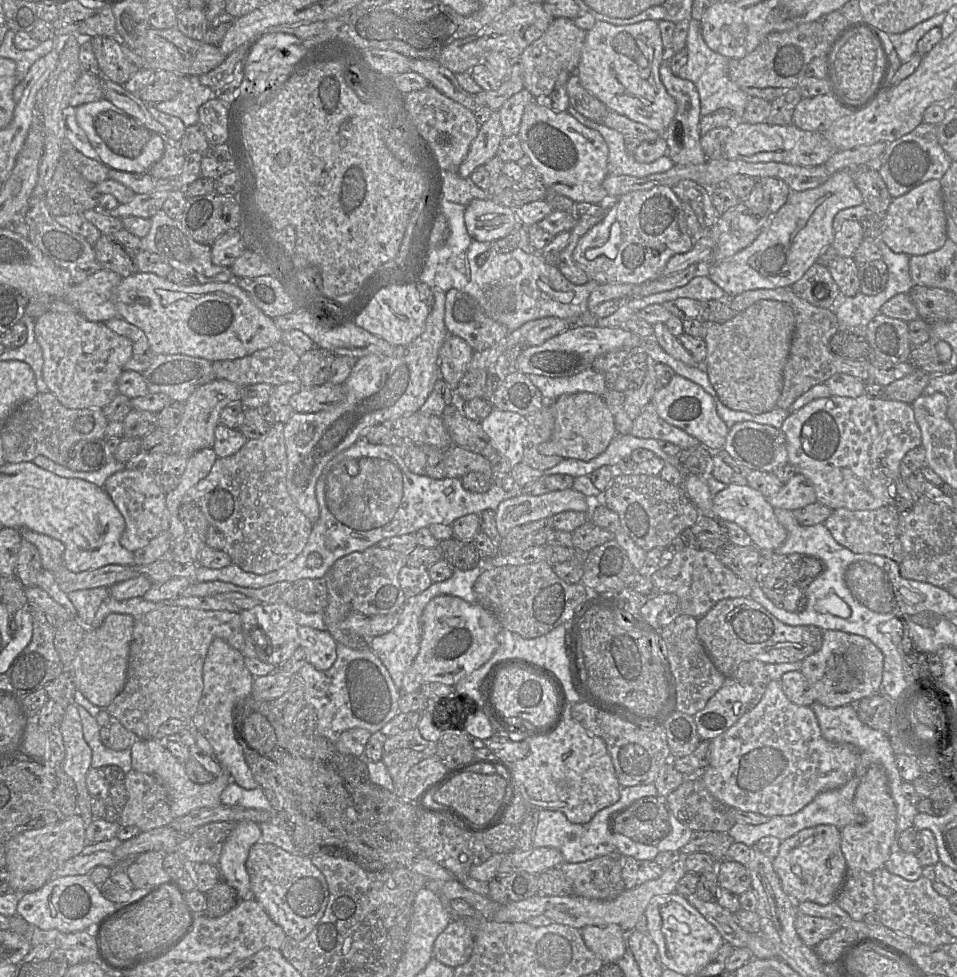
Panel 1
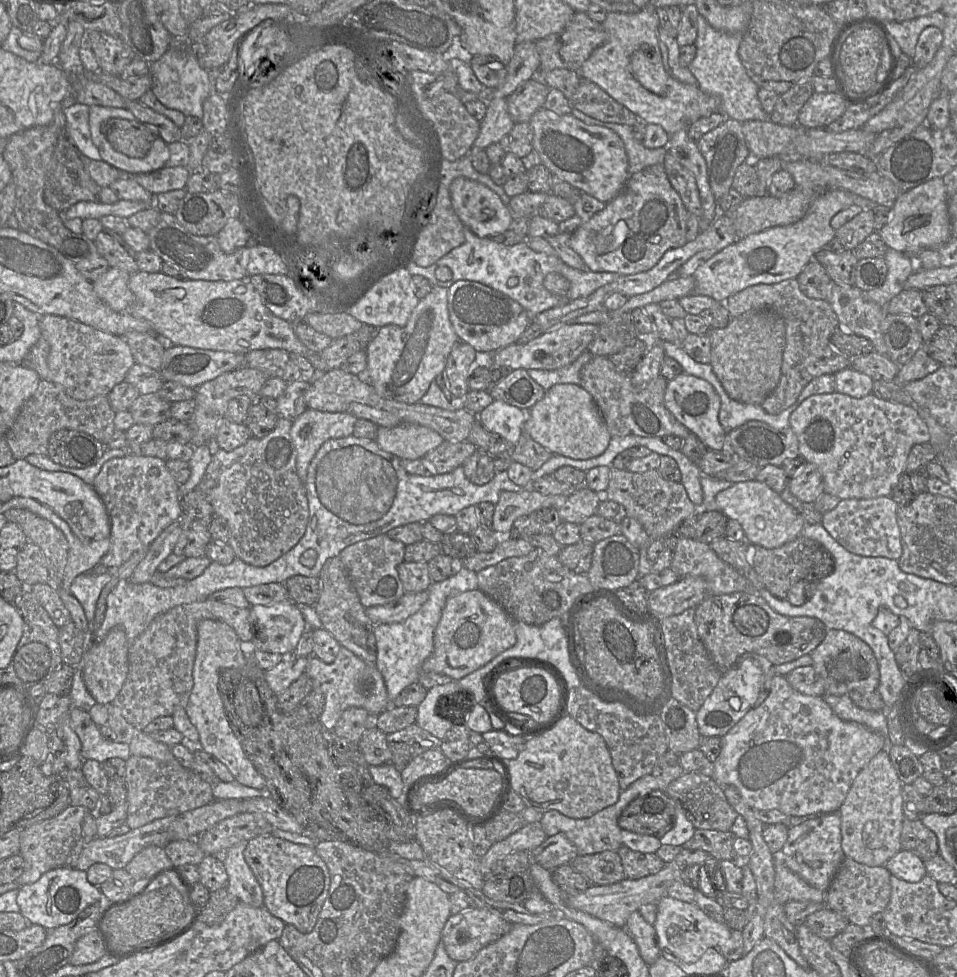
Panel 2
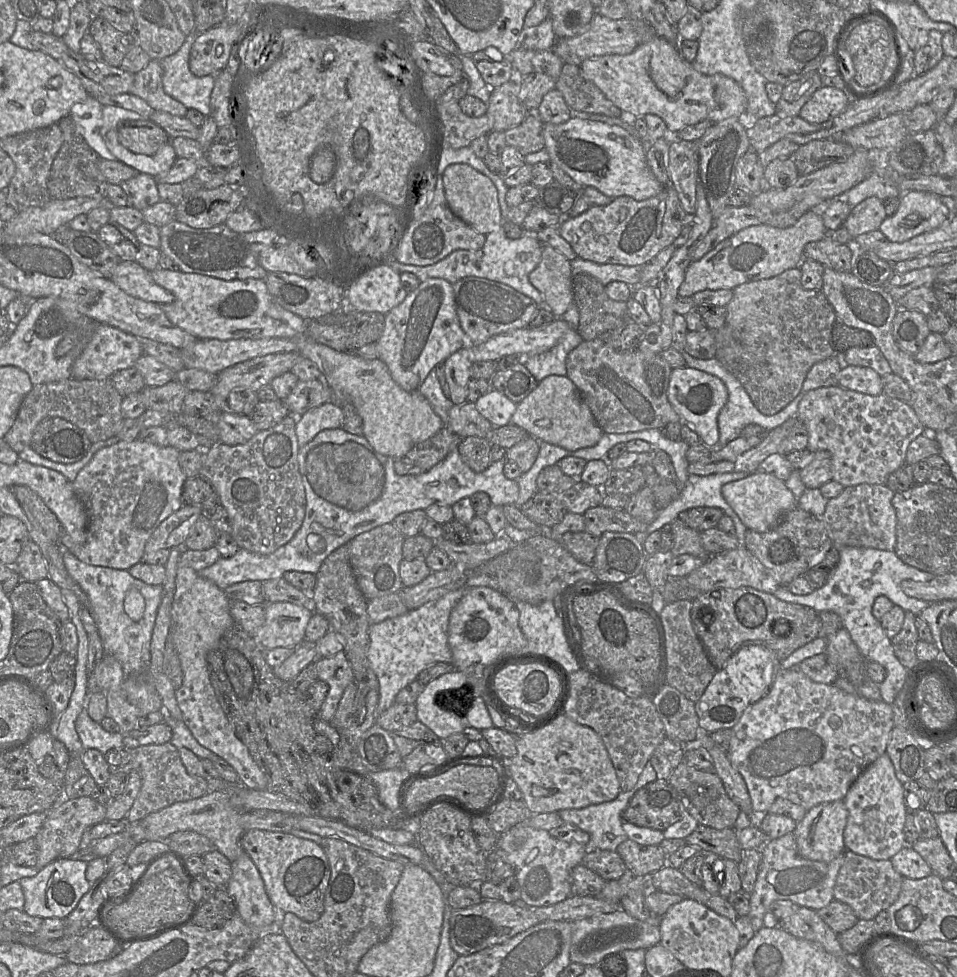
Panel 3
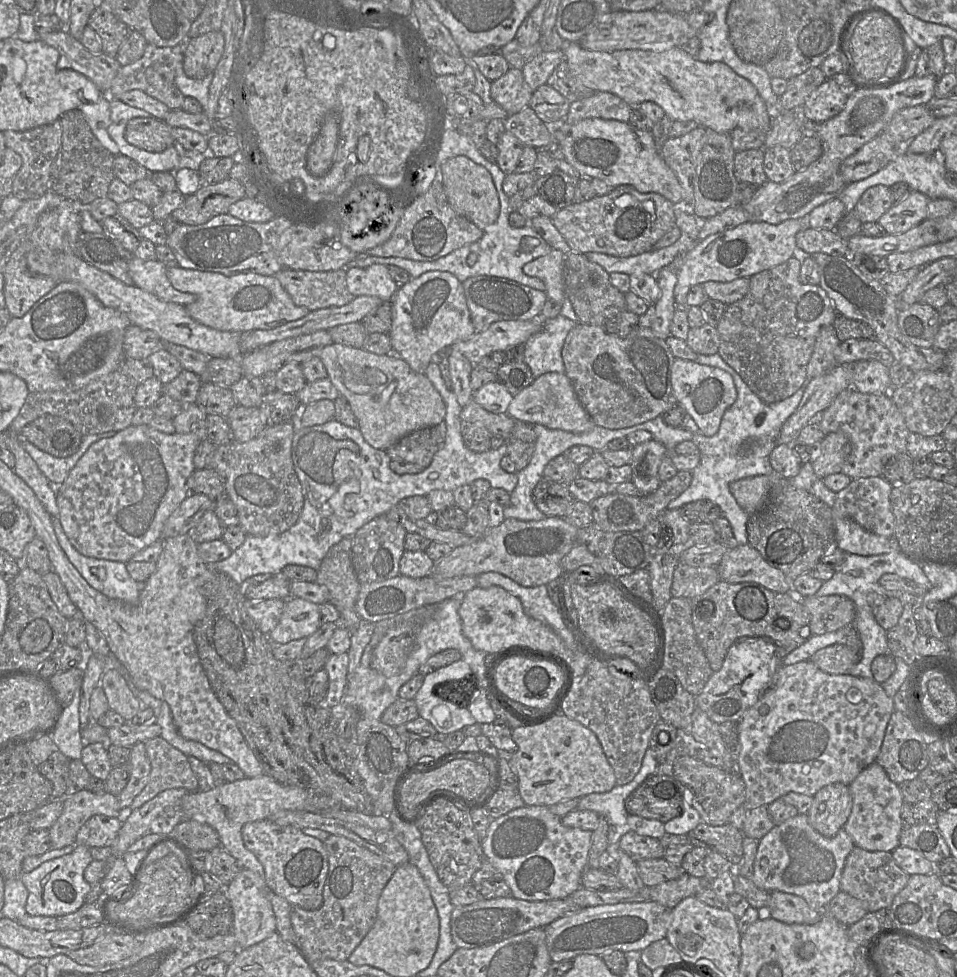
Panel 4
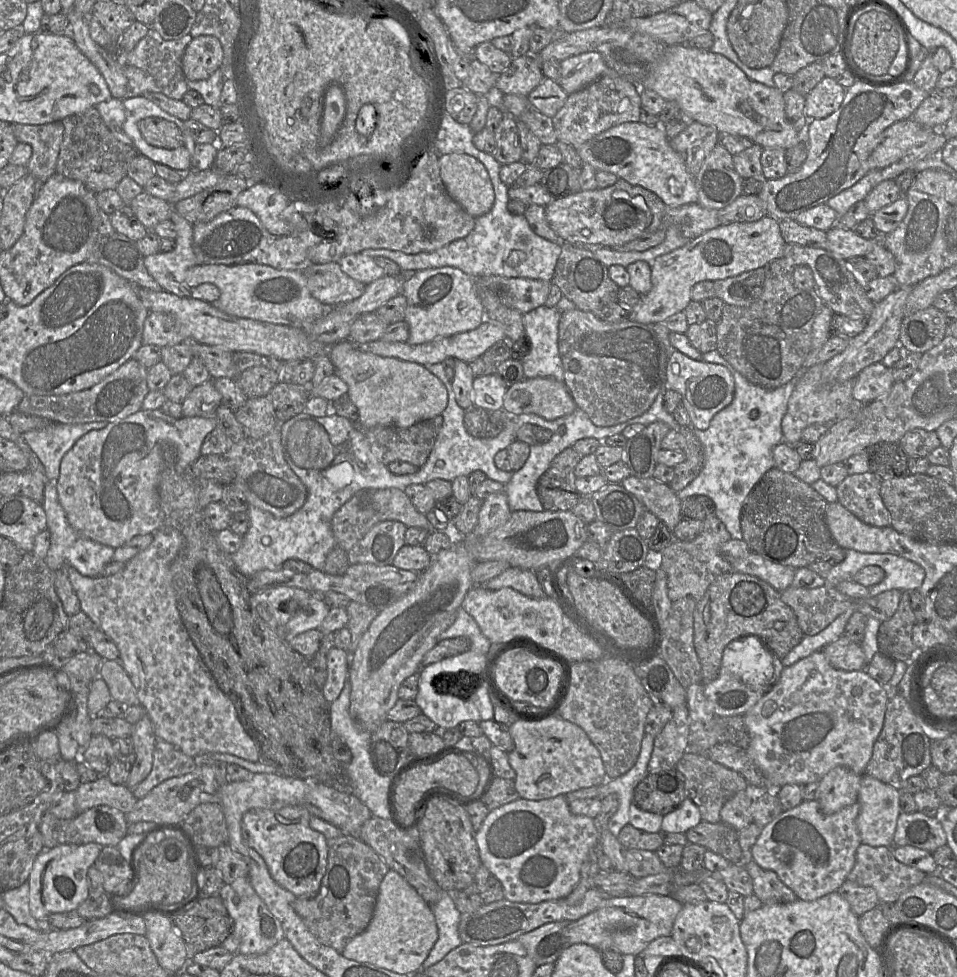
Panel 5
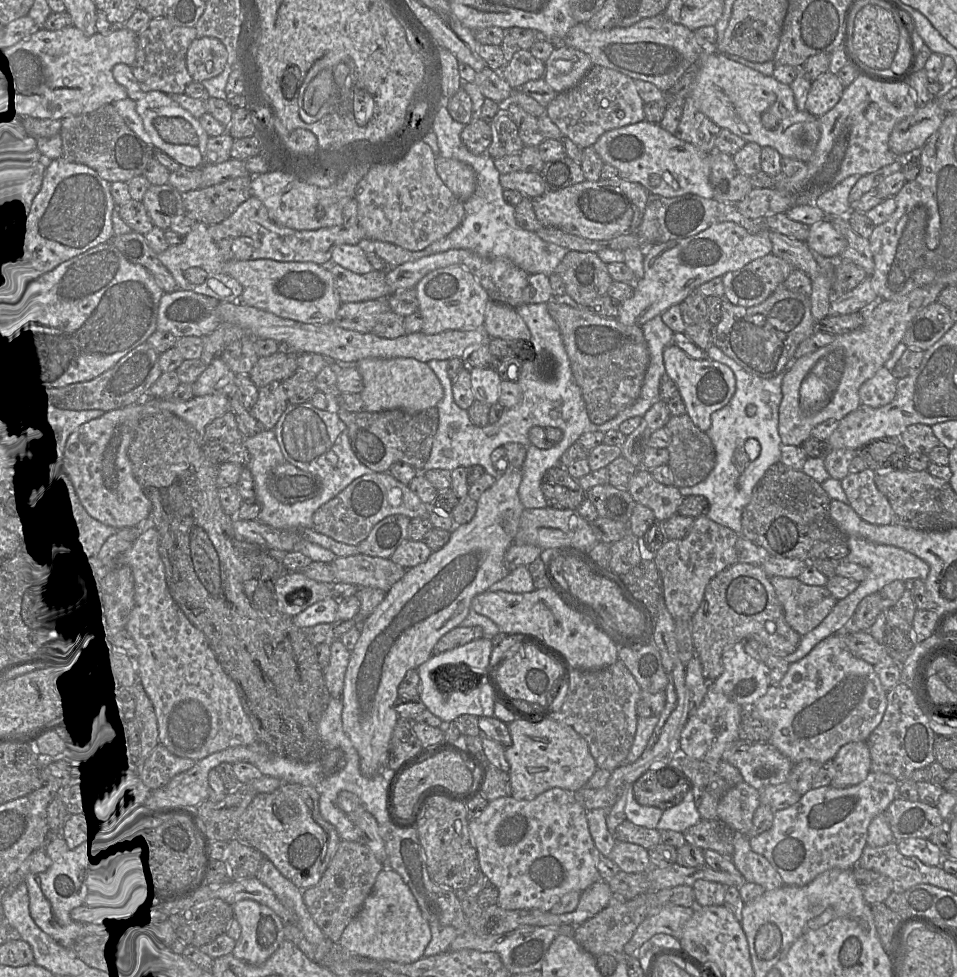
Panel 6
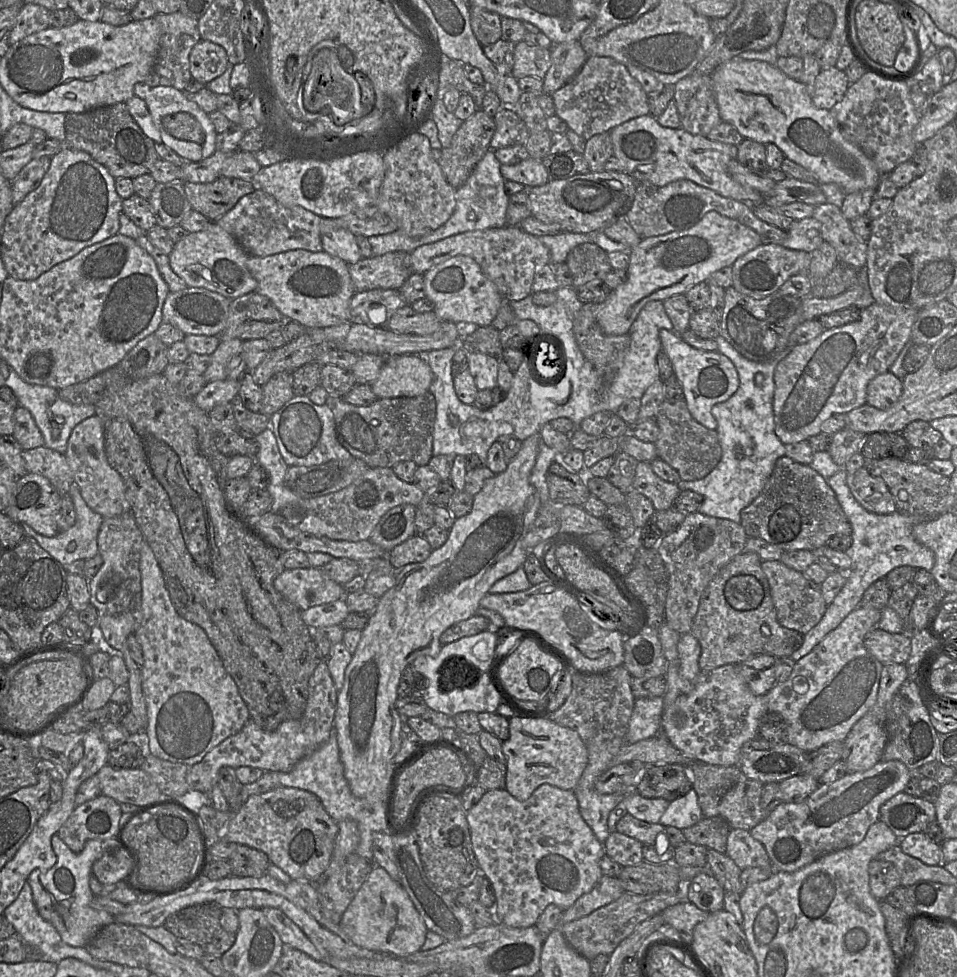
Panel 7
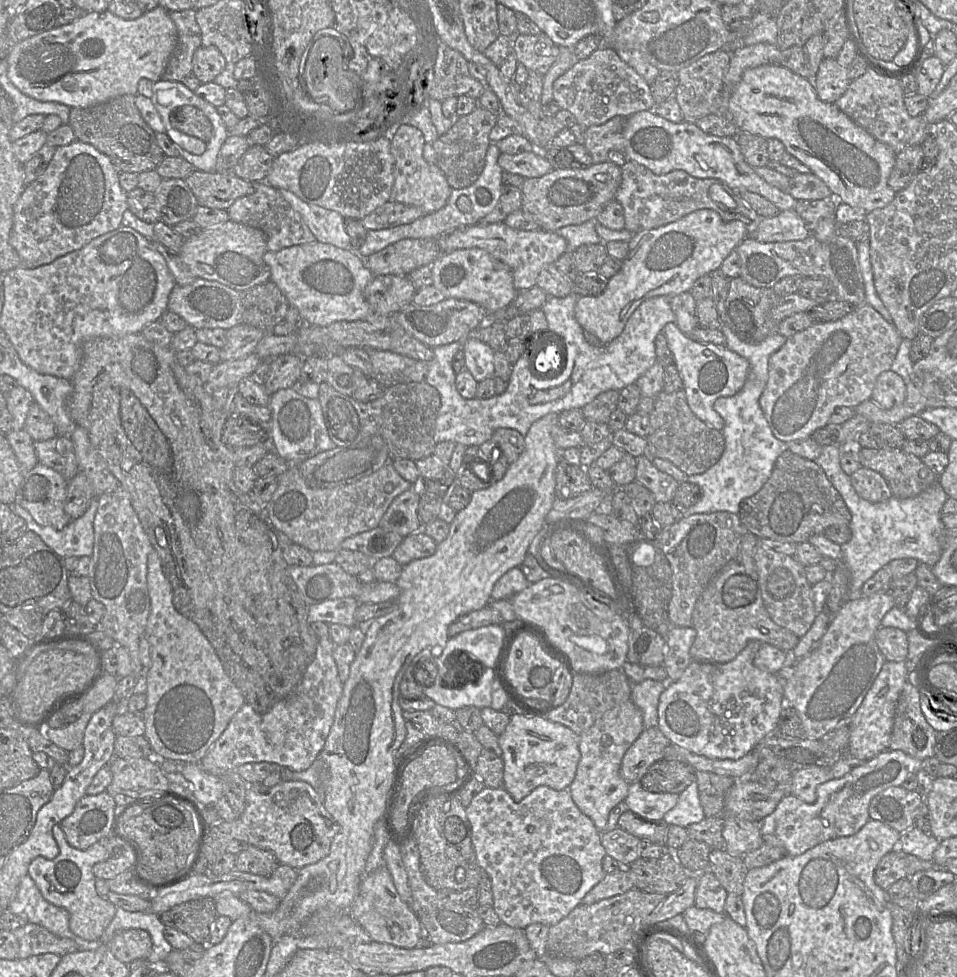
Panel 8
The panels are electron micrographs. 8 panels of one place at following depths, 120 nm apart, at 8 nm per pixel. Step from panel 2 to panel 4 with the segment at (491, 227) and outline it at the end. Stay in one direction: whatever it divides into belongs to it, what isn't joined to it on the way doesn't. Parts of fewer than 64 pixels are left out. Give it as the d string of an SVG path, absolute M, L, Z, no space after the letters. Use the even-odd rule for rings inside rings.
M459 155L441 165L445 196L453 210L474 223L481 230L493 224L500 212L498 193L489 171L470 158Z

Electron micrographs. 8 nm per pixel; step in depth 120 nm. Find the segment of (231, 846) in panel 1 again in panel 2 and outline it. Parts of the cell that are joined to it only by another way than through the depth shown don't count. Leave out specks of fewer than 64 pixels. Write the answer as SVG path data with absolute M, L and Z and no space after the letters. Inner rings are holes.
M248 841L230 847L221 857L228 874L227 889L240 902L253 907L263 907L262 888L244 858Z

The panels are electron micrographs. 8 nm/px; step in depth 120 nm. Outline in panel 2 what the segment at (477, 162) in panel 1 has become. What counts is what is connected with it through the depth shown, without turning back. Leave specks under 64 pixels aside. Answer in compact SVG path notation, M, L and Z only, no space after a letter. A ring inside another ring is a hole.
M490 98L487 111L480 122L480 131L473 146L486 149L489 145L498 143L514 126L507 107L506 98Z

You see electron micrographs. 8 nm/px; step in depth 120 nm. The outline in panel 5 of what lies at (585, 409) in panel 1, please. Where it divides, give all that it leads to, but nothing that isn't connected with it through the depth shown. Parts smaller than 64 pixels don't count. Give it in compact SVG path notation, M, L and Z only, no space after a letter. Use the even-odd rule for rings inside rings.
M535 377L508 387L502 409L509 415L531 413L552 421L576 408L564 382L553 377Z

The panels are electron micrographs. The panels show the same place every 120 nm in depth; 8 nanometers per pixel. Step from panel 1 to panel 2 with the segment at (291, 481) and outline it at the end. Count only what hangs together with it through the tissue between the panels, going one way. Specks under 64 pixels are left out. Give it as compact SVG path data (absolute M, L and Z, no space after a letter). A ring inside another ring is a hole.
M433 286L431 291L419 300L404 326L390 324L377 330L365 349L367 368L357 376L361 381L369 382L375 391L384 398L408 404L420 402L430 383L439 373L444 371L448 356L458 340L449 318L448 289L441 286ZM307 408L292 422L291 437L297 451L296 470L305 484L308 466L321 445L329 439L343 438L352 435L357 417L348 412L323 412Z

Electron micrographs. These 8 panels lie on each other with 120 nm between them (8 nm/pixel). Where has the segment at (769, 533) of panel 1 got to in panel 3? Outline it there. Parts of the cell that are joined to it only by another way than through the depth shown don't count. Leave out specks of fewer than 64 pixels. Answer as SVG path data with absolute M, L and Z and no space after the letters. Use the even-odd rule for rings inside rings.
M757 471L722 487L722 495L749 530L759 533L773 529L787 512L798 507L798 499L786 483L773 474Z

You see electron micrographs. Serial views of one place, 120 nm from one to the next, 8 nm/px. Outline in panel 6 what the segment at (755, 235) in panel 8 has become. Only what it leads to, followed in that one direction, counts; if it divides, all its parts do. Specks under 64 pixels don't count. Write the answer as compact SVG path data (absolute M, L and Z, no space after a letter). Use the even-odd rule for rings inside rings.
M829 218L811 225L805 242L811 250L828 258L839 258L847 246L845 237Z

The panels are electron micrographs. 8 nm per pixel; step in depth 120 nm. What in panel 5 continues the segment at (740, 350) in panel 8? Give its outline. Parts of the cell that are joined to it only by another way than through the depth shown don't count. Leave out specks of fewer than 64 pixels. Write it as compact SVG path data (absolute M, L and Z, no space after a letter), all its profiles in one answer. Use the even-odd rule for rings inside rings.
M717 349L703 354L702 361L719 364L729 370L734 379L734 398L727 407L712 418L708 429L698 430L693 427L693 433L704 449L704 466L698 477L677 494L681 501L693 495L710 497L715 503L715 515L724 523L732 539L741 540L743 539L740 520L742 506L759 479L775 467L772 451L783 441L781 422L799 377L795 376L781 387L764 389L744 378ZM754 409L759 412L757 419L750 417L750 412Z

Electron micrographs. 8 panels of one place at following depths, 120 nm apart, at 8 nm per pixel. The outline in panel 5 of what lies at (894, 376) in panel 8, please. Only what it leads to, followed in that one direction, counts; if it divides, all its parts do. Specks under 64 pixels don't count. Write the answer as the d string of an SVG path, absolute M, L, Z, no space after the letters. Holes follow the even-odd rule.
M882 362L873 363L856 376L852 390L853 399L861 403L872 402L885 396L894 383L890 368Z

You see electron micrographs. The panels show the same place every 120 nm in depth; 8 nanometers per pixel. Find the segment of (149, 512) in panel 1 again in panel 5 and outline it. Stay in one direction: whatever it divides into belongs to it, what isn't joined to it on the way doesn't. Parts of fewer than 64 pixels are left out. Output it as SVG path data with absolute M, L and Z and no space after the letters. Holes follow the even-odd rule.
M140 409L124 419L83 435L62 458L57 481L58 499L71 527L81 536L114 549L137 535L156 532L164 524L158 493L160 475L164 469L163 446L170 444L175 449L177 469L190 470L201 455L204 438L216 425L215 416L174 418L161 409Z

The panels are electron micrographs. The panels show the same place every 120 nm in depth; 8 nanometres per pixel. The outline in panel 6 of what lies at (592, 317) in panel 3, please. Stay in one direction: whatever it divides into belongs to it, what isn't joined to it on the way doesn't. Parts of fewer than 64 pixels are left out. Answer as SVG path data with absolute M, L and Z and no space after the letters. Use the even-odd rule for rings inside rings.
M569 250L555 272L561 277L566 294L580 306L607 295L613 282L607 265L594 252Z

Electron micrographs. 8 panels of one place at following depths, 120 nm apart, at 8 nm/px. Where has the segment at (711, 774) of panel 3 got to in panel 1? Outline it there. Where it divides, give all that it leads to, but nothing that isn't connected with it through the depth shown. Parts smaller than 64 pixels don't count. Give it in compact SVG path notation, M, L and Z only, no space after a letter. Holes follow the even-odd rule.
M700 776L687 777L666 801L674 816L693 832L728 833L735 824L729 815L731 807L715 799Z

